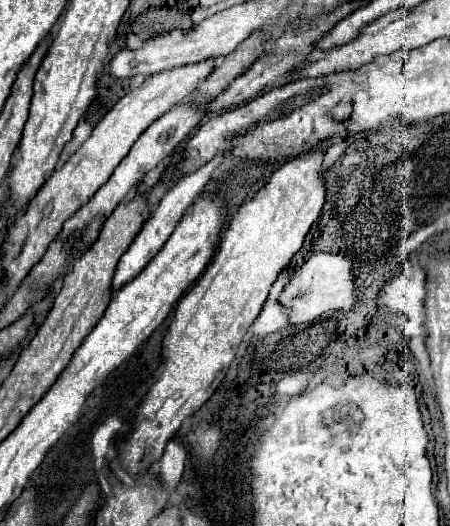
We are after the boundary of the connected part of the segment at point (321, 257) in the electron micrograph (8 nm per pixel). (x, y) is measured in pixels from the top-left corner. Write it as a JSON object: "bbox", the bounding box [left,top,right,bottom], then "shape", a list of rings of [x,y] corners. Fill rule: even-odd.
{"bbox":[277,253,355,325],"shape":[[[315,253],[311,255],[291,277],[277,303],[289,309],[289,325],[299,325],[313,321],[315,317],[329,311],[349,311],[355,305],[355,279],[351,275],[351,261],[343,255]]]}

